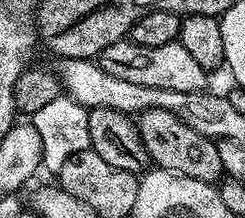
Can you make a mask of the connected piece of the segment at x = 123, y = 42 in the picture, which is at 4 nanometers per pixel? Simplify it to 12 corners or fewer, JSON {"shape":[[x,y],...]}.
{"shape":[[178,41],[107,45],[102,69],[122,81],[204,91],[207,72]]}

